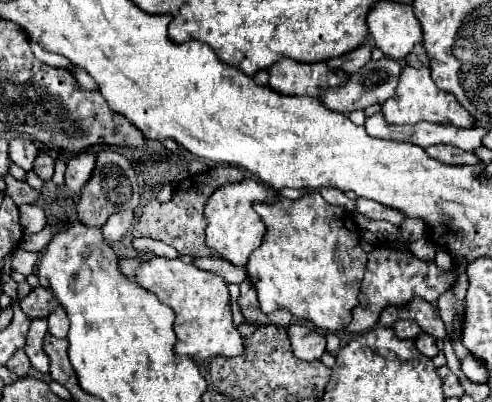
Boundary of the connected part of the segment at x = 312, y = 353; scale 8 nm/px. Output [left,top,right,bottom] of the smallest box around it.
[288,324,326,362]

